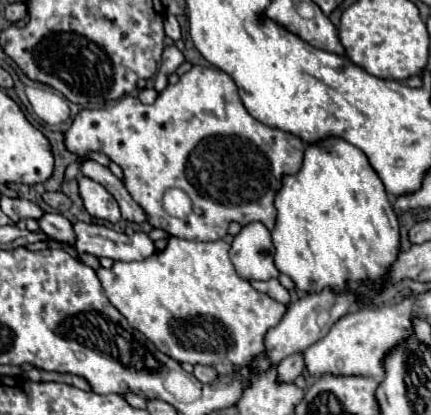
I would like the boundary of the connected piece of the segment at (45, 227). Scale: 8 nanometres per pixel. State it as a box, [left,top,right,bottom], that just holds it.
[39,214,77,246]

